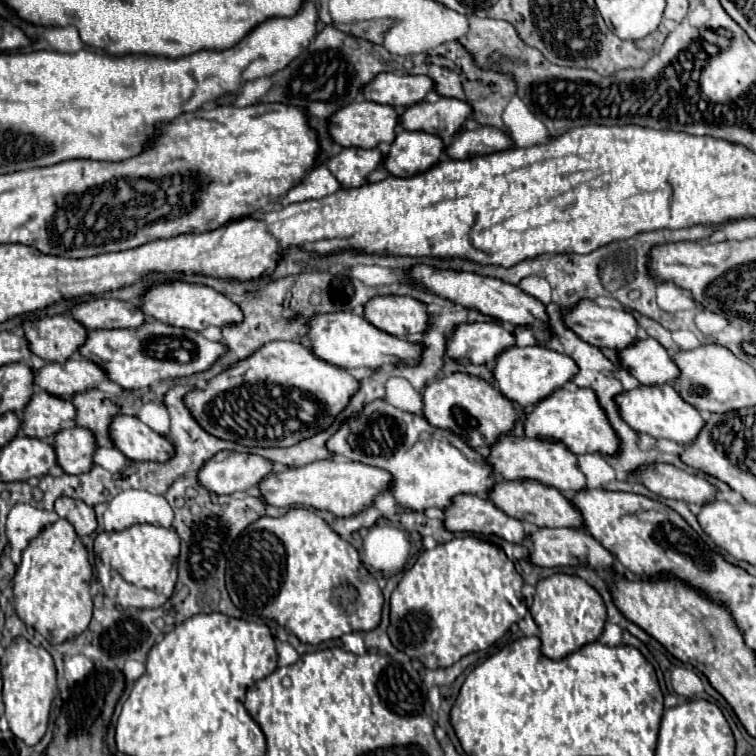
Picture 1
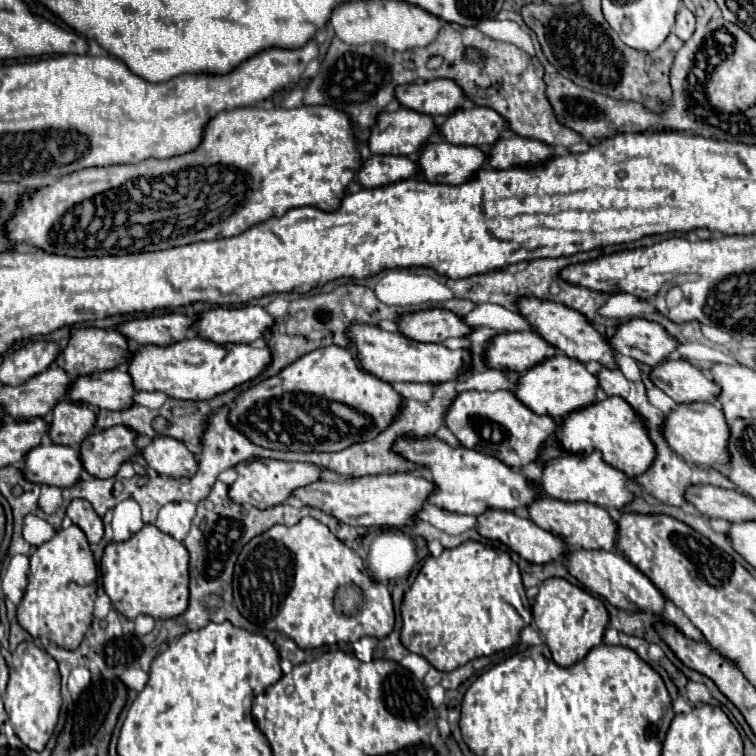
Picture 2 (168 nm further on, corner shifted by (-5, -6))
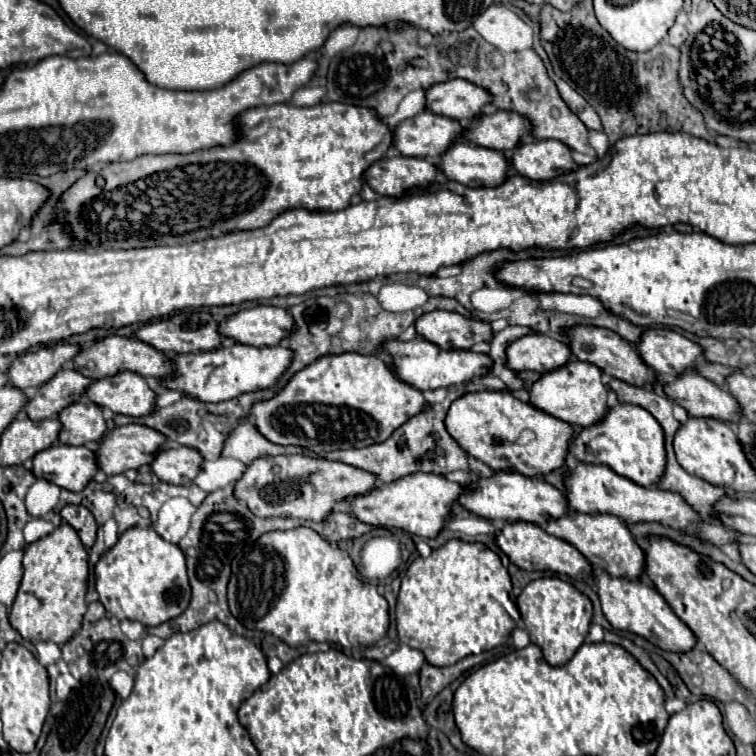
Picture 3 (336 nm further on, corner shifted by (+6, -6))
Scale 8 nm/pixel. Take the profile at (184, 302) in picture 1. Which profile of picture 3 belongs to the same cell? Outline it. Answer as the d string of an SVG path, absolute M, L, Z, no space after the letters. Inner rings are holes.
M256 306L240 310L220 324L220 334L250 346L276 346L292 334L292 316L286 308Z

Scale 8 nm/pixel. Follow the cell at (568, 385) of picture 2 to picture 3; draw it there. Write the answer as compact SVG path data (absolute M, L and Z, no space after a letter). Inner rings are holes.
M572 360L566 366L544 374L530 390L532 404L576 428L588 428L598 424L606 412L606 398L608 398L608 386L602 382L602 370L590 362Z

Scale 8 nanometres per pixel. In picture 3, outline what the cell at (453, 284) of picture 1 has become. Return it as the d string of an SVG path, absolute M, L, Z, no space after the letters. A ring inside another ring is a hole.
M576 326L568 330L568 336L570 336L570 348L578 360L596 364L604 374L610 374L612 378L624 380L632 386L644 388L644 386L656 384L656 372L640 358L638 350L632 344L628 344L624 338L620 338L612 330L596 328L596 326Z

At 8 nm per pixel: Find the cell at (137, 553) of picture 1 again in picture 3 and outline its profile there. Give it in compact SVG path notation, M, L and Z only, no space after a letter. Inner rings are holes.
M152 528L126 530L114 548L96 564L96 590L106 612L118 620L136 620L144 626L158 626L180 616L190 606L190 584L184 552L158 536Z

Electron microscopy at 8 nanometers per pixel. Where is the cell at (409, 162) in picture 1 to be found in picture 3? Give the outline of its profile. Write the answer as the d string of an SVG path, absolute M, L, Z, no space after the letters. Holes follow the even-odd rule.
M456 142L442 156L440 164L440 170L450 180L456 180L464 186L488 188L504 184L504 176L508 176L510 168L510 158L506 158L504 154L468 142Z

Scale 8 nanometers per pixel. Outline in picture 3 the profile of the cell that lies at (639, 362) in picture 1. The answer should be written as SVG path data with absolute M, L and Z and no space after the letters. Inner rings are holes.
M698 372L678 376L676 382L664 384L664 390L674 402L684 406L690 416L716 418L722 422L738 422L742 418L738 400Z

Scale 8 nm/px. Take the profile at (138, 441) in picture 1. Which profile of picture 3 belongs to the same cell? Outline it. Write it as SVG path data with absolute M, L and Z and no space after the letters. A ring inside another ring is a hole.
M166 448L160 450L152 462L152 472L168 484L190 486L202 468L204 458L194 448Z

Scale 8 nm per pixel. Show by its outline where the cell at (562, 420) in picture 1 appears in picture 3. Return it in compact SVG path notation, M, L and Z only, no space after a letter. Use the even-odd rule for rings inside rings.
M622 404L608 410L606 418L590 428L584 428L572 442L570 454L580 462L608 466L616 474L644 486L656 486L666 468L666 446L664 430L658 420L644 408Z

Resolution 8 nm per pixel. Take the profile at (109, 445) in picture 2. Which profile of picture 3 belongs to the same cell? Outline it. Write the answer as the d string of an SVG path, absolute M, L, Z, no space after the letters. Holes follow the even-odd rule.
M142 424L116 426L106 432L98 450L98 466L106 474L124 474L126 470L146 466L156 452L166 448L168 438Z

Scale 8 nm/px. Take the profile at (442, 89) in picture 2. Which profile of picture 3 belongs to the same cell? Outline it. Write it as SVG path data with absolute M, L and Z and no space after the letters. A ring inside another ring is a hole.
M448 80L436 84L426 92L428 110L454 120L474 120L482 114L482 108L492 102L492 94L468 80Z

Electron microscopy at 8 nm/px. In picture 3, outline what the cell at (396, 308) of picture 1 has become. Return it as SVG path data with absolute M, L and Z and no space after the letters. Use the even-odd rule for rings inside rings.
M444 310L422 314L416 320L416 330L422 338L438 344L444 350L470 350L474 344L488 342L494 336L490 322Z

